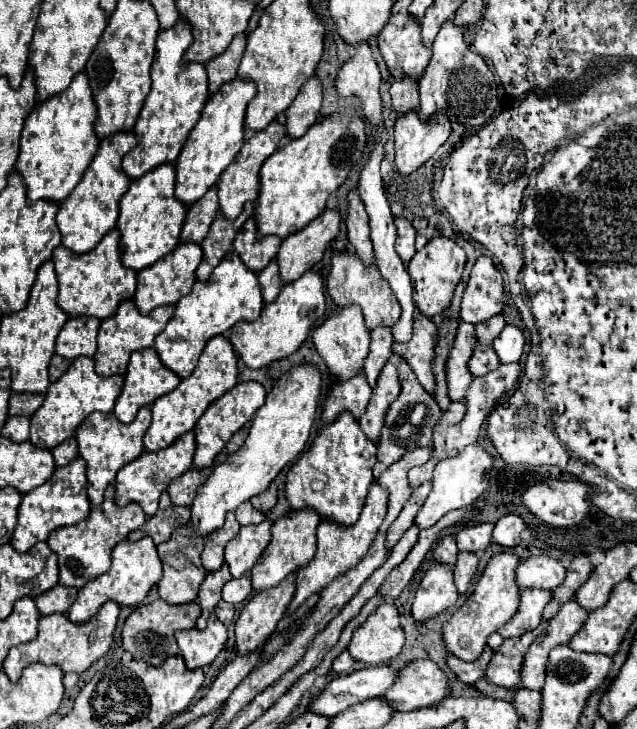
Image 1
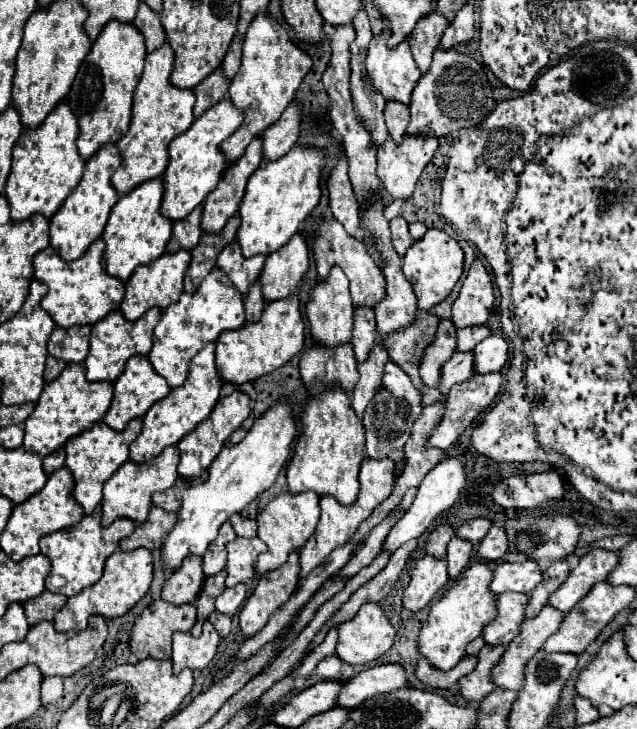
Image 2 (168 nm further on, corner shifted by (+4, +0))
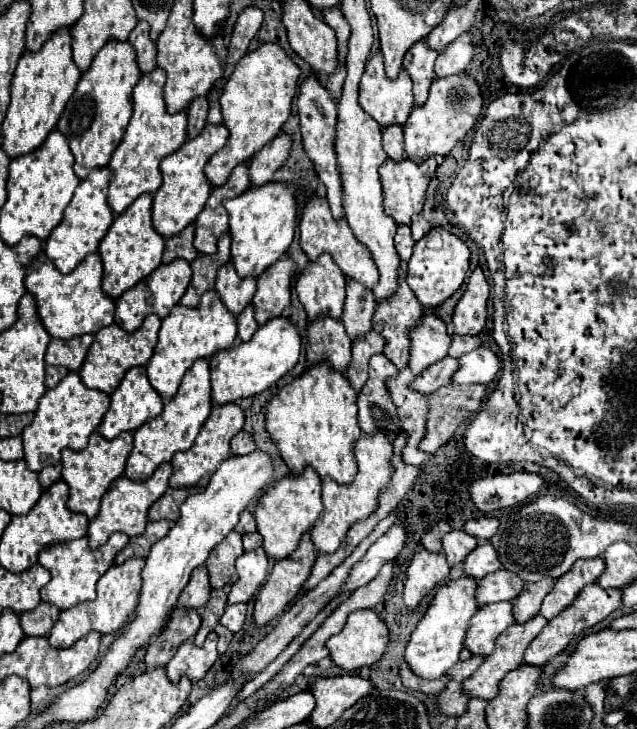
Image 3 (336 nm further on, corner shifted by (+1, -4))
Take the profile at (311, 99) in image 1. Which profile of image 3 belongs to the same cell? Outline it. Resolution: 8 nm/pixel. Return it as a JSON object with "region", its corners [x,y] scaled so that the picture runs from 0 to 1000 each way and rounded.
{"region":[[[440,182],[424,196],[418,196],[399,215],[392,218],[392,248],[396,254],[414,254],[427,248],[433,232],[443,229],[458,202],[458,188],[452,182]]]}

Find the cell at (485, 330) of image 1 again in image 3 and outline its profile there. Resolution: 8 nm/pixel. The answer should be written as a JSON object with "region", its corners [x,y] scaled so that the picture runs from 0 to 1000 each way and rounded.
{"region":[[[710,460],[710,476],[706,476],[706,490],[719,492],[725,490],[728,484],[741,481],[741,479],[750,479],[757,473],[757,465],[754,462],[725,462],[725,460]]]}

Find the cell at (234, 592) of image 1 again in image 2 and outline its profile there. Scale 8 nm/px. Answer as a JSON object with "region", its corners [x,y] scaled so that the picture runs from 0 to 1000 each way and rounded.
{"region":[[[369,802],[363,808],[353,808],[353,813],[338,824],[341,838],[356,846],[366,846],[381,830],[385,819],[388,819],[388,802]]]}

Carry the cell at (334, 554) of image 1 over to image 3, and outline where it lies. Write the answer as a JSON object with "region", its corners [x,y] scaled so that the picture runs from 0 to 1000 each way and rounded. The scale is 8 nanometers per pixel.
{"region":[[[590,594],[587,599],[565,599],[556,613],[556,624],[562,632],[562,652],[556,654],[556,660],[549,665],[531,665],[527,660],[521,660],[515,654],[505,657],[509,701],[505,701],[502,712],[496,715],[493,726],[487,728],[490,745],[499,759],[524,759],[537,748],[543,731],[549,728],[549,720],[571,715],[575,709],[590,704],[593,682],[600,679],[600,671],[606,671],[606,665],[612,665],[612,654],[619,649],[619,641],[612,638],[615,608],[600,594]]]}

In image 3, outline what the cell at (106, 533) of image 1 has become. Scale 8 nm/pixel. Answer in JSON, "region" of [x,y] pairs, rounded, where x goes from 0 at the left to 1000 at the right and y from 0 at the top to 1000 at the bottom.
{"region":[[[179,731],[173,734],[170,745],[154,750],[154,753],[141,753],[138,748],[138,737],[129,739],[116,739],[116,742],[104,742],[104,745],[85,745],[75,748],[72,753],[66,753],[60,770],[78,783],[82,794],[75,802],[66,805],[66,824],[91,830],[91,835],[110,835],[119,827],[129,824],[141,824],[151,819],[151,800],[154,794],[170,783],[170,778],[179,772],[182,759],[201,748],[201,739],[195,731]]]}

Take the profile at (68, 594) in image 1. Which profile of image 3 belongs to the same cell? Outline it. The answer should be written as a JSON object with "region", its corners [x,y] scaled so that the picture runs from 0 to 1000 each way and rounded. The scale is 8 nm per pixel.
{"region":[[[63,827],[57,835],[31,841],[31,857],[41,871],[75,871],[91,852],[94,835],[78,827]]]}

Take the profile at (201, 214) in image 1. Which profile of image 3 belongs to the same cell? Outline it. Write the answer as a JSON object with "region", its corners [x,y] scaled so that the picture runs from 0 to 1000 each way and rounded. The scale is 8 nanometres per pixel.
{"region":[[[298,306],[292,314],[286,314],[286,320],[261,328],[261,344],[254,361],[267,361],[273,355],[301,358],[308,350],[311,344],[305,342],[305,306]]]}

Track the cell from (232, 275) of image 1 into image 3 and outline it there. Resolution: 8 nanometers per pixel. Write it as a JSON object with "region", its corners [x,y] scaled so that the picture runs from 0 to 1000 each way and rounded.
{"region":[[[327,396],[314,407],[311,421],[289,421],[279,416],[267,427],[267,432],[254,438],[248,473],[242,479],[239,492],[229,501],[229,512],[239,531],[254,542],[257,550],[270,547],[279,539],[286,517],[301,503],[301,498],[314,490],[330,490],[349,479],[364,476],[370,468],[370,457],[374,457],[370,435],[358,429],[358,424],[349,418],[336,396]]]}

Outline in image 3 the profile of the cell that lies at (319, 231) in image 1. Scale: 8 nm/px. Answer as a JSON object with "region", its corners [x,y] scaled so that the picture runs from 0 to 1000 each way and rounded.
{"region":[[[443,353],[405,380],[405,396],[396,410],[402,421],[399,435],[405,446],[414,446],[421,438],[443,432],[443,427],[455,418],[458,385],[465,380],[468,366],[455,353]]]}

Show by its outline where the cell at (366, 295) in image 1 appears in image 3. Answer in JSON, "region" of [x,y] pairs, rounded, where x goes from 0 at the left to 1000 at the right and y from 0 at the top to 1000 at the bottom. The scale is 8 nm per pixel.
{"region":[[[496,267],[484,276],[484,281],[477,284],[474,300],[471,300],[471,339],[477,342],[477,347],[484,350],[487,358],[499,358],[499,353],[505,347],[518,347],[521,355],[527,358],[527,364],[540,372],[540,377],[546,383],[556,383],[556,385],[575,391],[578,396],[584,396],[597,383],[590,361],[581,353],[581,344],[556,325],[556,320],[543,303],[527,303],[521,298],[515,276],[502,273]]]}

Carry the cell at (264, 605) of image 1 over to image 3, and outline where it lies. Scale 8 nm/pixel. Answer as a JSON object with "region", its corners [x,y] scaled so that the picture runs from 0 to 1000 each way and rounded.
{"region":[[[480,731],[480,737],[471,739],[468,753],[465,753],[455,764],[433,770],[433,775],[427,778],[427,786],[421,789],[418,800],[411,802],[411,808],[405,811],[402,824],[399,824],[399,852],[402,852],[405,860],[421,857],[430,846],[443,844],[443,838],[449,835],[449,830],[455,830],[455,827],[471,816],[471,811],[474,811],[474,800],[484,794],[487,781],[490,781],[496,764],[499,764],[499,759],[496,759],[493,748],[490,748],[487,734]]]}

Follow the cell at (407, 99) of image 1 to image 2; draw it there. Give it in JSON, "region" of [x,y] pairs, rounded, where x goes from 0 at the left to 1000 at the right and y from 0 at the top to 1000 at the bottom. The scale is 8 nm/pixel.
{"region":[[[611,139],[604,144],[601,158],[604,158],[604,171],[614,191],[620,196],[630,196],[639,177],[639,144],[623,144],[623,139]]]}

